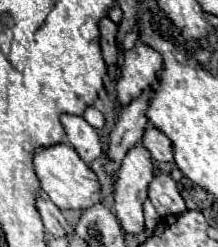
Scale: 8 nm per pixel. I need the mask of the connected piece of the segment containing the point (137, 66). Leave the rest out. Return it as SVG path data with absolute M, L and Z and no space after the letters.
M135 45L131 51L127 51L121 67L121 77L115 85L117 107L121 109L133 99L141 97L141 91L145 91L145 87L157 79L161 65L161 55L145 45Z

